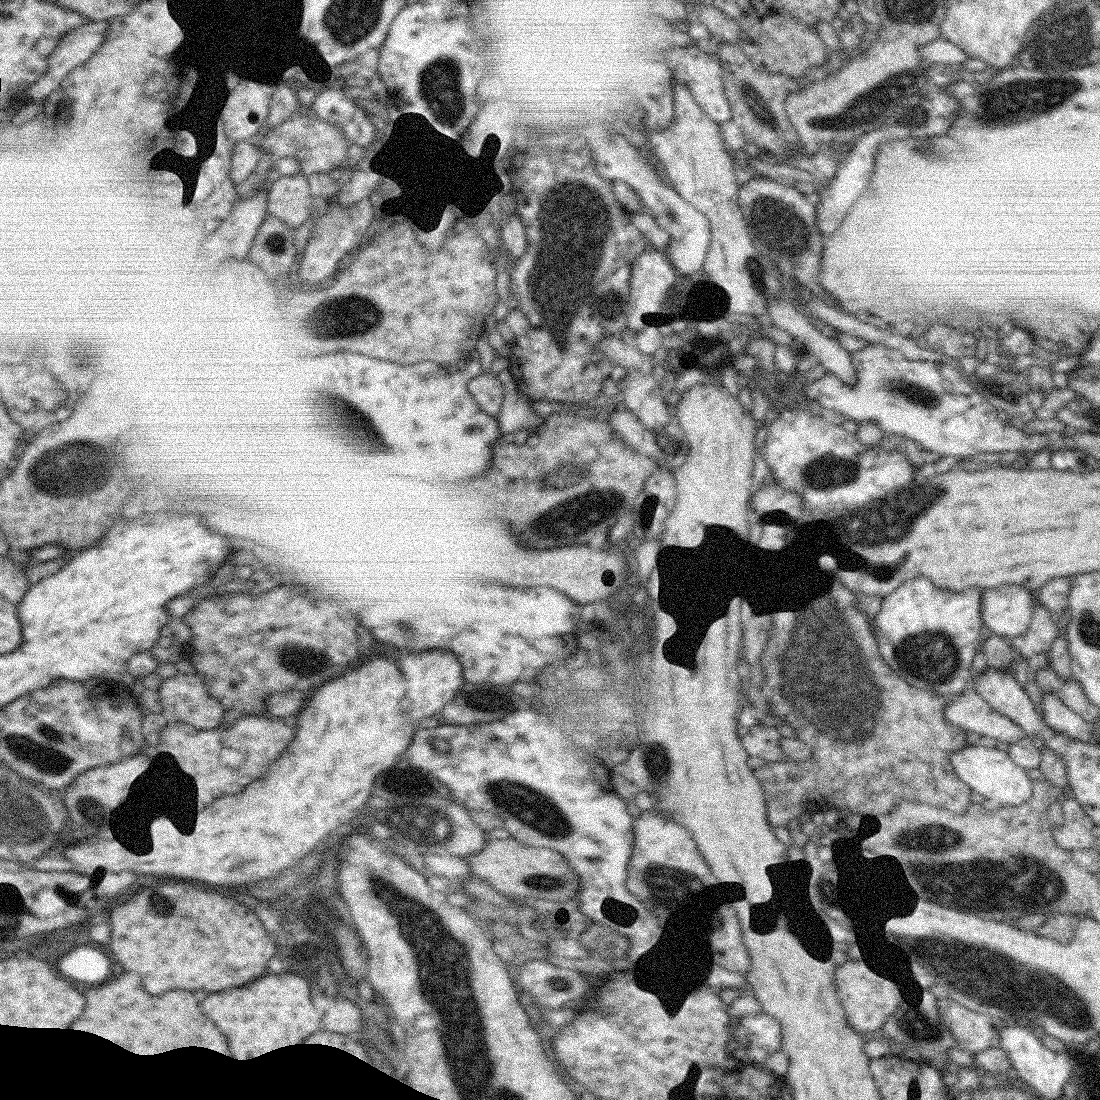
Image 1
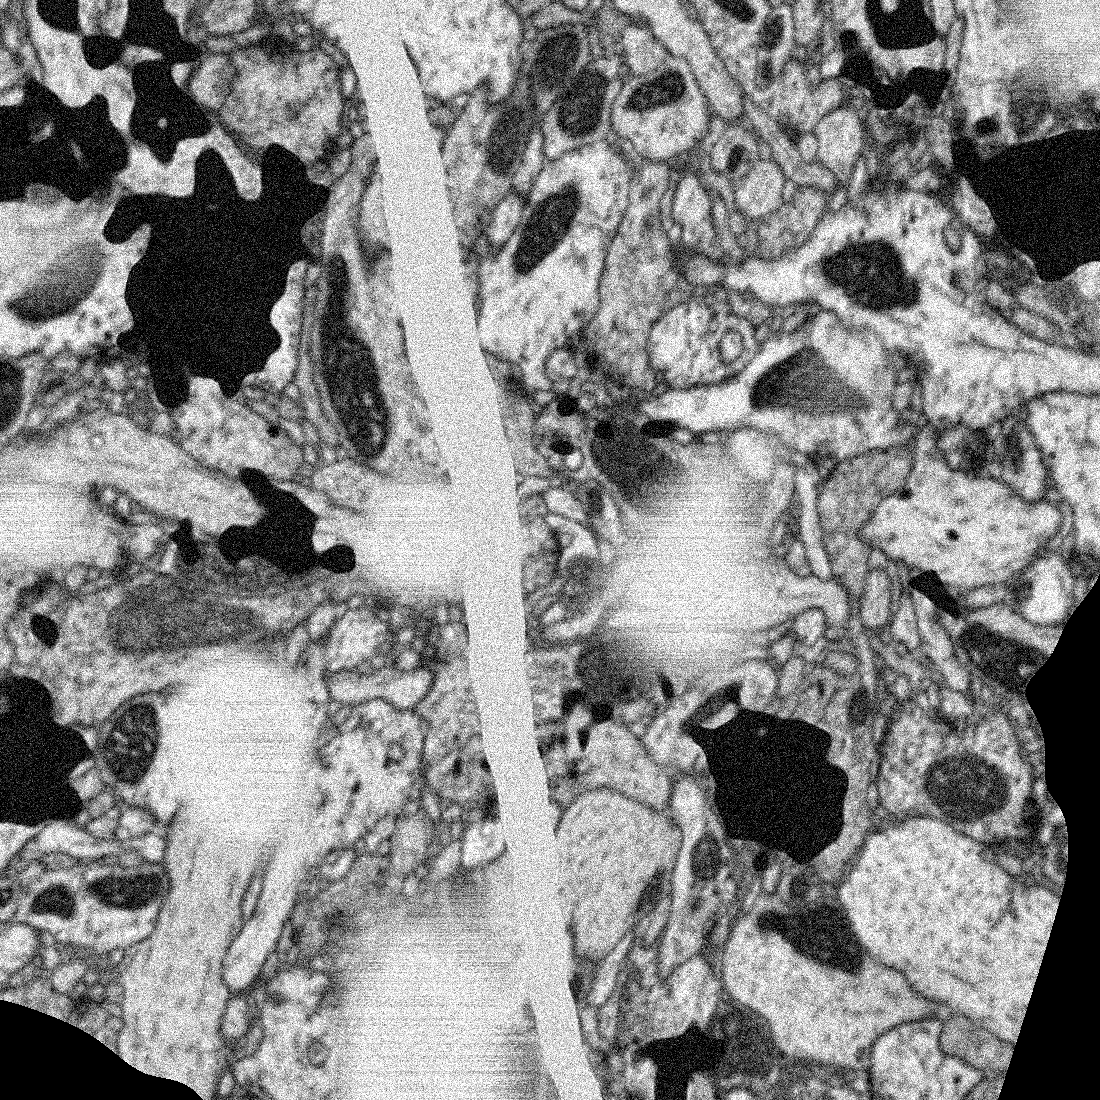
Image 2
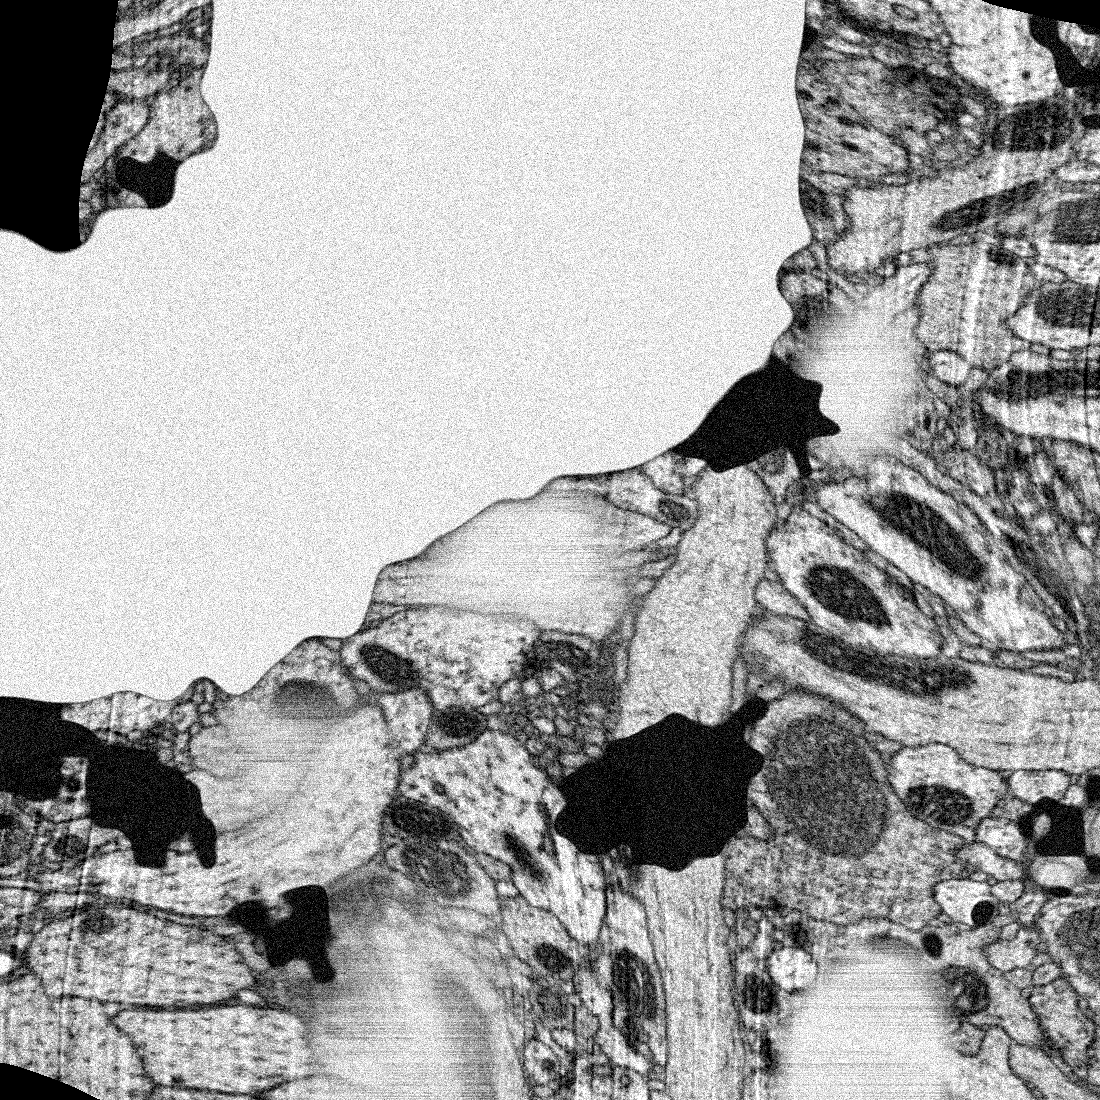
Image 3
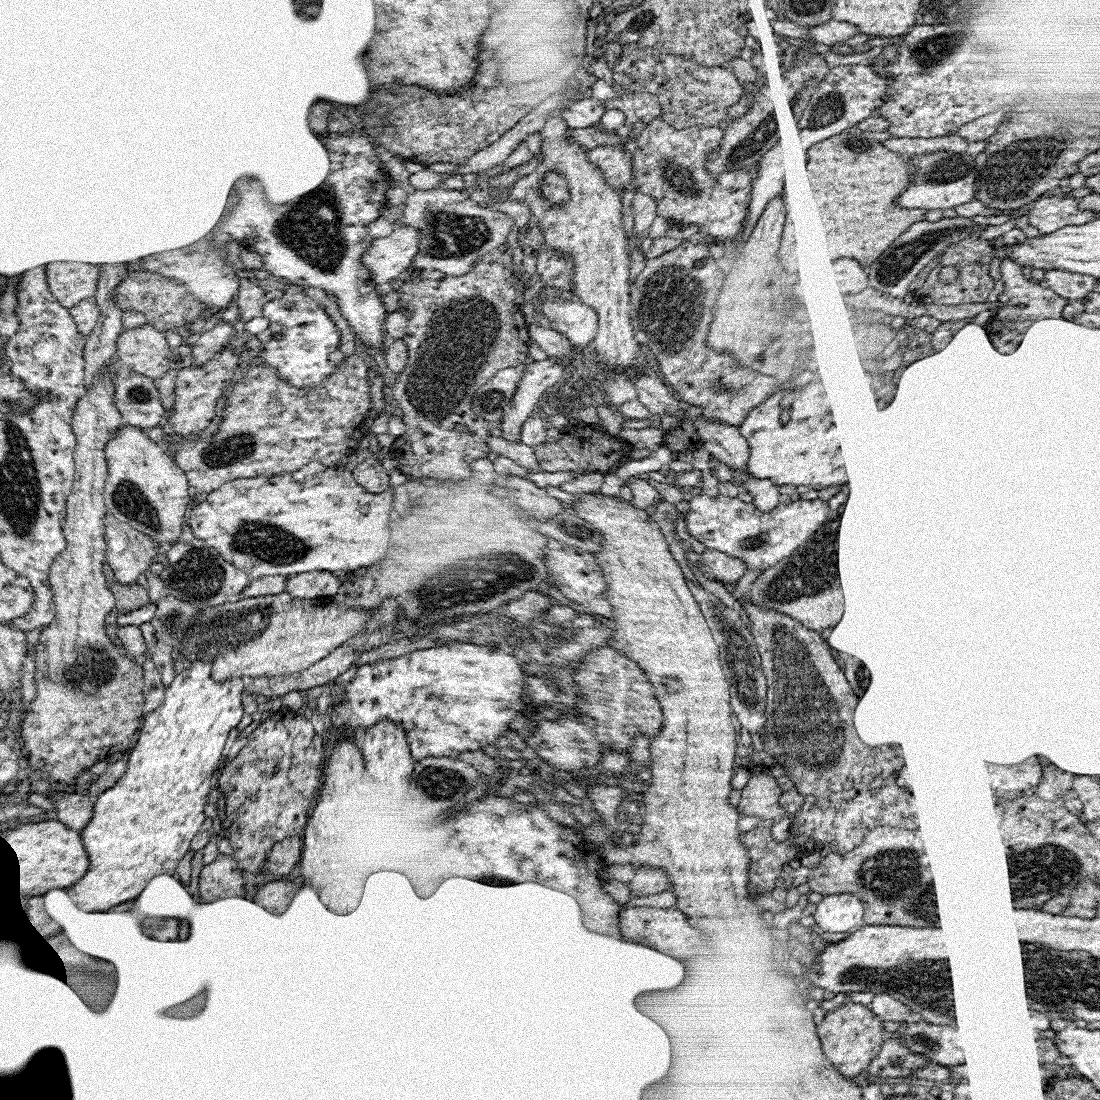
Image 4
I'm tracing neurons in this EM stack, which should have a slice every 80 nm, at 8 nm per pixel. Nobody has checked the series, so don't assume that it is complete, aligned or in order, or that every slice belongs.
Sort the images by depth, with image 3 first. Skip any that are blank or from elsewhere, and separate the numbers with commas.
3, 1, 4, 2

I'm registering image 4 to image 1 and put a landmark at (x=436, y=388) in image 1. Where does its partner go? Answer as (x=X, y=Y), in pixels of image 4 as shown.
(x=322, y=486)

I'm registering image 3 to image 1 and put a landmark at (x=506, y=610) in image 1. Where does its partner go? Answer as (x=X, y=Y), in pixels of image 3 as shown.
(x=471, y=635)

